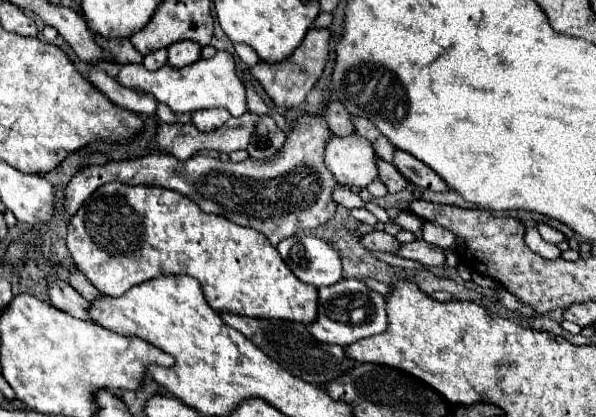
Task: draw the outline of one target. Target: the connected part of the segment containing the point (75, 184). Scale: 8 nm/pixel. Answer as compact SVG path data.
M236 66L236 73L246 88L248 110L261 115L267 114L277 122L277 126L285 132L287 142L285 146L269 160L253 160L247 158L245 162L221 162L219 158L195 154L185 162L179 162L167 154L149 154L137 160L125 162L109 162L101 166L81 168L65 188L63 196L63 210L65 216L71 218L85 198L93 194L105 182L119 180L127 186L149 184L149 186L163 186L169 190L177 190L179 194L189 196L197 202L205 212L213 212L225 216L227 220L253 228L269 238L273 246L281 240L295 236L299 230L315 230L327 220L333 218L337 204L331 200L331 186L335 186L333 174L323 166L323 146L331 132L327 130L327 122L321 116L297 118L289 122L283 114L270 109L254 89L246 81L245 72Z

